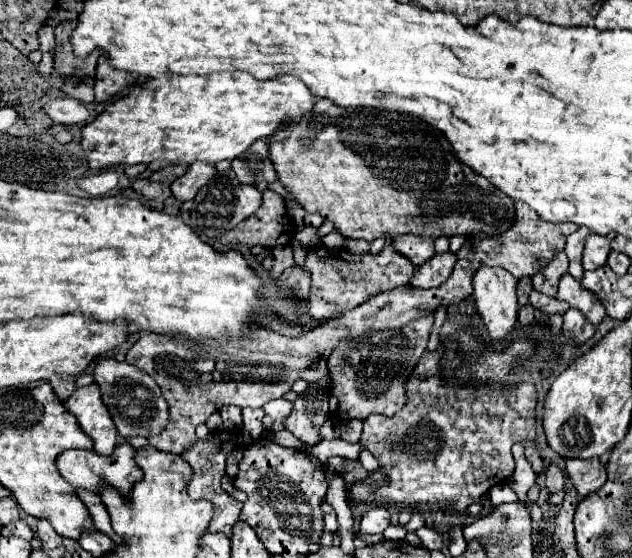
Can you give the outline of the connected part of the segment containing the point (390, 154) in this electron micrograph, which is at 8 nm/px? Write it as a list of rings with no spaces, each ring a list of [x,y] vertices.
[[[319,98],[315,102],[315,106],[311,108],[311,112],[303,114],[299,122],[285,124],[283,128],[279,128],[275,134],[269,136],[269,158],[275,166],[275,172],[281,180],[281,184],[287,188],[287,192],[291,192],[307,212],[319,212],[325,220],[331,220],[335,224],[335,228],[347,238],[363,238],[367,242],[373,242],[379,236],[395,238],[395,236],[401,236],[401,234],[407,234],[407,232],[421,234],[421,236],[431,236],[431,238],[455,236],[455,234],[475,234],[475,232],[501,234],[515,220],[513,200],[507,198],[491,182],[487,182],[481,174],[477,174],[469,166],[461,164],[457,160],[457,156],[453,154],[451,144],[447,142],[447,138],[439,130],[435,130],[433,126],[429,126],[423,120],[413,118],[413,116],[405,116],[405,114],[397,114],[397,112],[385,112],[385,110],[371,110],[371,108],[343,108],[343,106],[337,106],[331,100]]]

